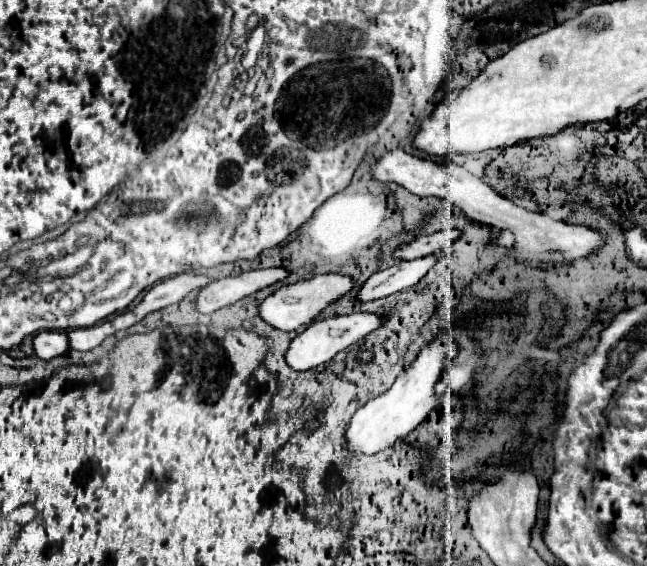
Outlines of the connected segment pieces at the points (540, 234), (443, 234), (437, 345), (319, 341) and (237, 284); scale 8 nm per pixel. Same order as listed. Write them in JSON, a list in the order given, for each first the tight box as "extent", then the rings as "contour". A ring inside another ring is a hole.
[{"extent":[370,149,602,267],"contour":[[[392,149],[392,151],[382,153],[378,159],[374,159],[374,163],[370,163],[370,173],[376,181],[394,181],[416,195],[434,195],[434,197],[446,199],[478,223],[482,221],[492,227],[498,227],[498,229],[512,231],[516,237],[516,241],[514,241],[516,259],[518,261],[522,259],[534,267],[546,267],[550,263],[564,263],[564,261],[572,261],[578,257],[594,255],[598,251],[598,247],[602,245],[602,237],[594,229],[556,221],[556,219],[548,217],[546,213],[528,211],[524,207],[512,203],[510,199],[498,195],[480,177],[470,175],[468,171],[460,169],[454,163],[438,165],[434,161],[426,161],[426,159],[408,155],[402,149]]]},{"extent":[392,231,460,259],"contour":[[[440,231],[440,233],[432,233],[432,235],[420,235],[420,237],[412,239],[410,243],[398,245],[392,251],[392,257],[394,259],[420,259],[420,257],[440,251],[444,245],[454,243],[458,237],[460,237],[458,231]]]},{"extent":[346,335,458,455],"contour":[[[440,335],[438,339],[432,341],[432,345],[424,347],[416,361],[406,369],[404,373],[398,375],[394,385],[380,397],[368,401],[362,409],[358,409],[352,417],[350,427],[346,429],[346,449],[350,455],[364,453],[364,455],[374,455],[378,451],[390,449],[398,441],[402,441],[408,433],[412,433],[424,417],[440,403],[436,397],[436,383],[440,381],[440,375],[448,363],[450,357],[458,353],[458,345],[450,335]]]},{"extent":[284,313,382,371],"contour":[[[352,313],[352,315],[332,317],[332,319],[324,319],[324,321],[312,323],[312,325],[308,325],[302,333],[298,333],[292,339],[292,343],[290,343],[284,359],[286,359],[288,367],[292,367],[294,371],[314,369],[320,363],[330,361],[338,351],[342,351],[348,345],[352,345],[352,343],[360,341],[362,337],[366,337],[370,331],[378,329],[380,323],[382,323],[382,319],[378,319],[378,315],[372,315],[372,313]]]},{"extent":[194,269,288,313],"contour":[[[260,269],[260,271],[246,271],[240,275],[216,279],[212,281],[212,285],[208,283],[198,291],[194,307],[198,313],[212,313],[246,295],[256,293],[262,287],[268,287],[284,279],[286,275],[288,275],[286,269]]]}]

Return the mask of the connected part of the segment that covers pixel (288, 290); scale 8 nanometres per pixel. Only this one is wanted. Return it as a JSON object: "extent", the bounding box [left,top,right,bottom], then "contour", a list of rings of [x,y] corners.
{"extent":[258,275,352,331],"contour":[[[314,275],[310,279],[302,279],[302,281],[282,285],[280,289],[276,289],[272,295],[268,295],[264,301],[260,301],[258,315],[268,325],[272,325],[274,329],[298,331],[298,329],[306,327],[306,323],[310,323],[328,303],[336,301],[338,297],[342,297],[350,289],[352,289],[352,279],[350,277],[344,277],[344,275]]]}

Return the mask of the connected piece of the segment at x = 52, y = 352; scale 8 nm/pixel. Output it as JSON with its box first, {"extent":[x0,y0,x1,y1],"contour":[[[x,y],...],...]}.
{"extent":[32,331,66,359],"contour":[[[50,331],[50,333],[38,333],[32,339],[32,347],[38,359],[52,359],[58,355],[64,355],[66,349],[66,333],[64,331]]]}

